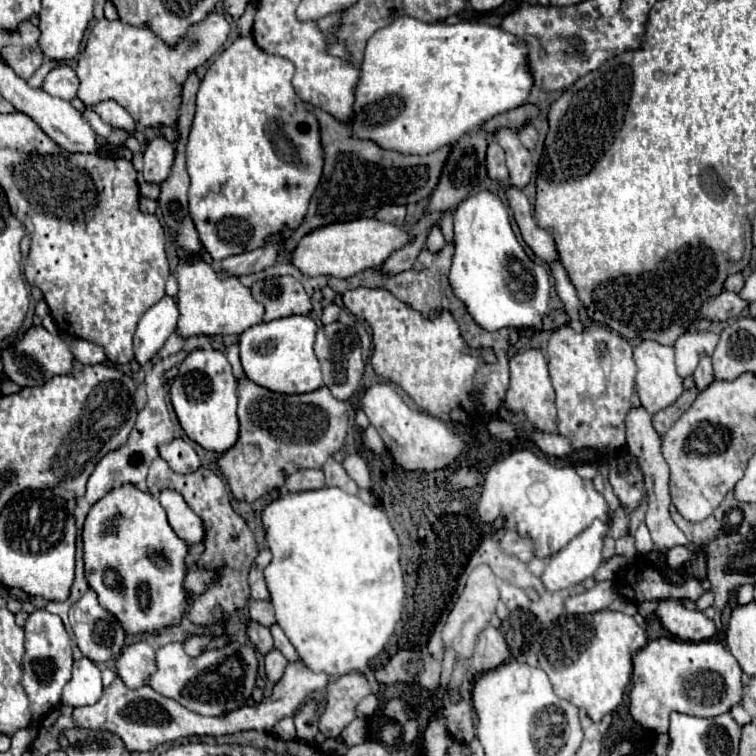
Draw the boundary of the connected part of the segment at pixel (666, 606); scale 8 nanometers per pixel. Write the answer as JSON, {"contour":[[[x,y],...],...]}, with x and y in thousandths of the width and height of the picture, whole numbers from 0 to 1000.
{"contour":[[[876,795],[865,811],[878,832],[902,848],[937,848],[947,837],[944,824],[929,808],[910,808],[899,795]]]}

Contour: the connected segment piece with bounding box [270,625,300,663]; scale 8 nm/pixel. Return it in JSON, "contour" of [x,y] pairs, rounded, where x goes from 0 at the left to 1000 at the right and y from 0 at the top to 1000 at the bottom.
{"contour":[[[360,827],[360,843],[362,843],[362,856],[384,874],[384,877],[392,877],[392,874],[397,874],[397,869],[394,869],[394,864],[392,864],[392,858],[386,856],[386,851],[381,848],[381,843],[376,840],[376,835],[368,829],[368,827]]]}

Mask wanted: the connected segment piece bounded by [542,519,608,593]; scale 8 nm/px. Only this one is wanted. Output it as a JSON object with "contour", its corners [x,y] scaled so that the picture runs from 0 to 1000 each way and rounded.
{"contour":[[[786,689],[775,702],[759,710],[717,758],[717,771],[728,784],[757,779],[783,763],[796,747],[796,718],[804,708],[804,692]]]}

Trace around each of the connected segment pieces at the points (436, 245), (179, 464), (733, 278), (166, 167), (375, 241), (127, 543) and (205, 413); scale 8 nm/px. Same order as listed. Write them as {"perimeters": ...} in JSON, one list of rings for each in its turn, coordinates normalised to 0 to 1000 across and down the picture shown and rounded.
{"perimeters":[[[[574,299],[565,312],[562,327],[571,335],[582,332],[589,323],[587,312],[579,299]]],[[[230,581],[228,586],[214,589],[212,604],[225,615],[228,623],[235,623],[235,626],[251,626],[267,618],[259,597],[243,581]]],[[[974,361],[974,364],[966,364],[966,366],[960,369],[958,380],[960,380],[963,385],[971,385],[971,388],[979,388],[979,385],[981,385],[981,380],[984,380],[984,374],[987,374],[984,364],[981,364],[981,361]]],[[[206,179],[193,200],[190,200],[190,237],[214,242],[225,231],[225,221],[230,213],[230,189],[222,187],[217,179]]],[[[500,290],[442,295],[407,308],[386,332],[384,348],[410,366],[439,364],[458,369],[481,358],[484,353],[503,353],[521,332],[526,332],[526,327],[532,327],[532,321],[542,321],[542,316],[548,316],[548,311],[542,311],[542,303],[524,295],[505,295]]],[[[161,642],[140,652],[116,679],[111,702],[111,753],[116,774],[127,782],[130,795],[156,816],[167,837],[206,837],[241,819],[249,800],[243,782],[243,737],[249,731],[246,718],[228,702],[220,687],[220,676],[209,660],[198,652],[183,649],[177,642]]],[[[254,464],[238,483],[225,512],[225,530],[243,573],[267,594],[299,599],[315,583],[315,512],[304,480],[294,464]]]]}

